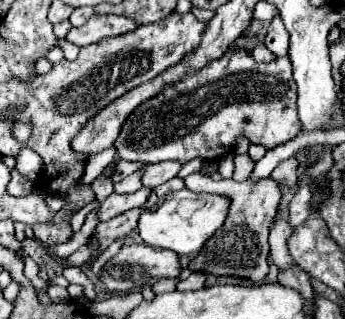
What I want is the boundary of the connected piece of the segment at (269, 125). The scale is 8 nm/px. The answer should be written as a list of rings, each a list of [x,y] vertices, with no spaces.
[[[229,48],[221,58],[205,64],[201,70],[187,74],[179,82],[165,86],[157,96],[145,100],[121,126],[119,138],[113,144],[121,160],[129,162],[163,162],[179,160],[181,164],[201,158],[203,162],[215,162],[235,150],[237,138],[245,136],[249,144],[261,144],[267,150],[293,140],[301,132],[301,120],[297,118],[297,84],[293,82],[291,62],[287,56],[277,56],[271,62],[255,62],[247,48]]]

